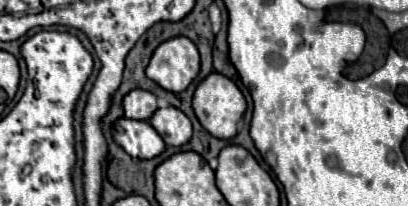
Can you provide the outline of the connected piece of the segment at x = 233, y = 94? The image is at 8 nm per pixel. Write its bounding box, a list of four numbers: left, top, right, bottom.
[192,72,246,140]

